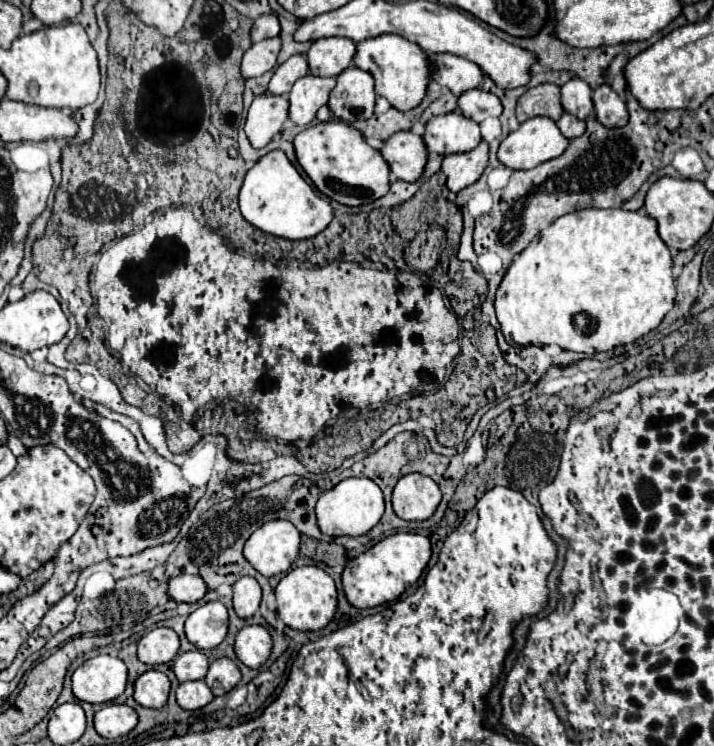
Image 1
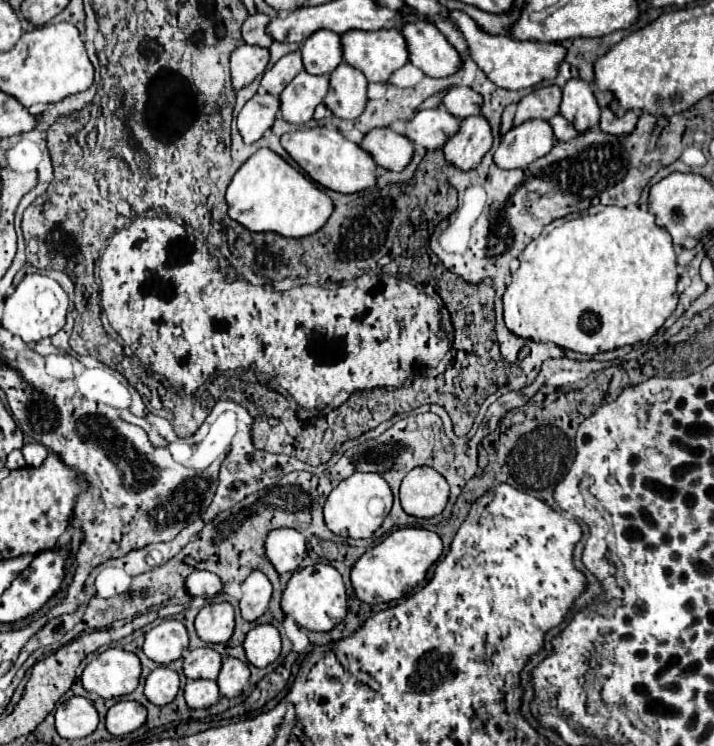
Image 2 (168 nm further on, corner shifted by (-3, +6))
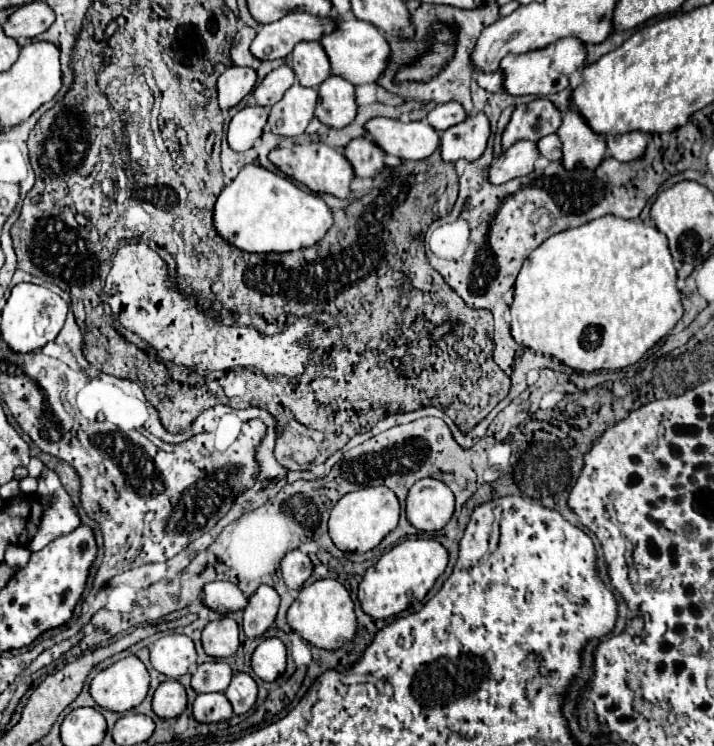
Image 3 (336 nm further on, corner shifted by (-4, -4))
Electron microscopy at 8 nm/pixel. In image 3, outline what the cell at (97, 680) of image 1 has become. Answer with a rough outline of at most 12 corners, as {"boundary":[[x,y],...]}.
{"boundary":[[128,655],[92,679],[102,709],[126,713],[144,701],[148,669]]}

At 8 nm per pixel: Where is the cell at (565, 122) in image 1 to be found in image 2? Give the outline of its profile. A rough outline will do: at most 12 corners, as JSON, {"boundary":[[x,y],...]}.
{"boundary":[[561,115],[551,117],[553,135],[557,141],[577,137],[575,127]]}

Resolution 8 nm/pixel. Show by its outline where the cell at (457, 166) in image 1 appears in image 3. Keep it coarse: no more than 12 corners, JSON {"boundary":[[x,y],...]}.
{"boundary":[[476,113],[440,137],[442,159],[476,161],[490,139],[486,115]]}

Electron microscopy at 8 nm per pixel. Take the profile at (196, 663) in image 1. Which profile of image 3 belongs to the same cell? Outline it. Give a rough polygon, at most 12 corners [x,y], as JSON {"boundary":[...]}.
{"boundary":[[210,661],[192,673],[196,693],[226,691],[232,669]]}

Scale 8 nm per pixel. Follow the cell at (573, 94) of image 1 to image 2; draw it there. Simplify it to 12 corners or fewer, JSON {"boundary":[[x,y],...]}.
{"boundary":[[583,79],[563,87],[561,115],[579,133],[599,123],[601,107]]}

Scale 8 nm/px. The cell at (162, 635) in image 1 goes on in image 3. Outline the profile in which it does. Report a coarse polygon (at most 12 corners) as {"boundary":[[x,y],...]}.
{"boundary":[[164,635],[150,645],[152,667],[176,679],[196,661],[186,635]]}

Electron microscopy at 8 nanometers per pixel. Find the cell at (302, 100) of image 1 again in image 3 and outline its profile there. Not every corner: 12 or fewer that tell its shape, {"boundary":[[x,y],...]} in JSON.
{"boundary":[[294,83],[270,109],[270,131],[302,135],[314,117],[316,89]]}

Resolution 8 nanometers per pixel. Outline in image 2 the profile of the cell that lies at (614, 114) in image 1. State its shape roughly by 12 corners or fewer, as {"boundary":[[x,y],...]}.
{"boundary":[[603,109],[599,127],[603,133],[627,137],[633,133],[637,111],[623,117]]}

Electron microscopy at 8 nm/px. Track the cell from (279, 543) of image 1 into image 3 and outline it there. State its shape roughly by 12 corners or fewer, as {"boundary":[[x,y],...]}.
{"boundary":[[300,549],[282,557],[286,587],[296,591],[310,577],[312,563]]}

